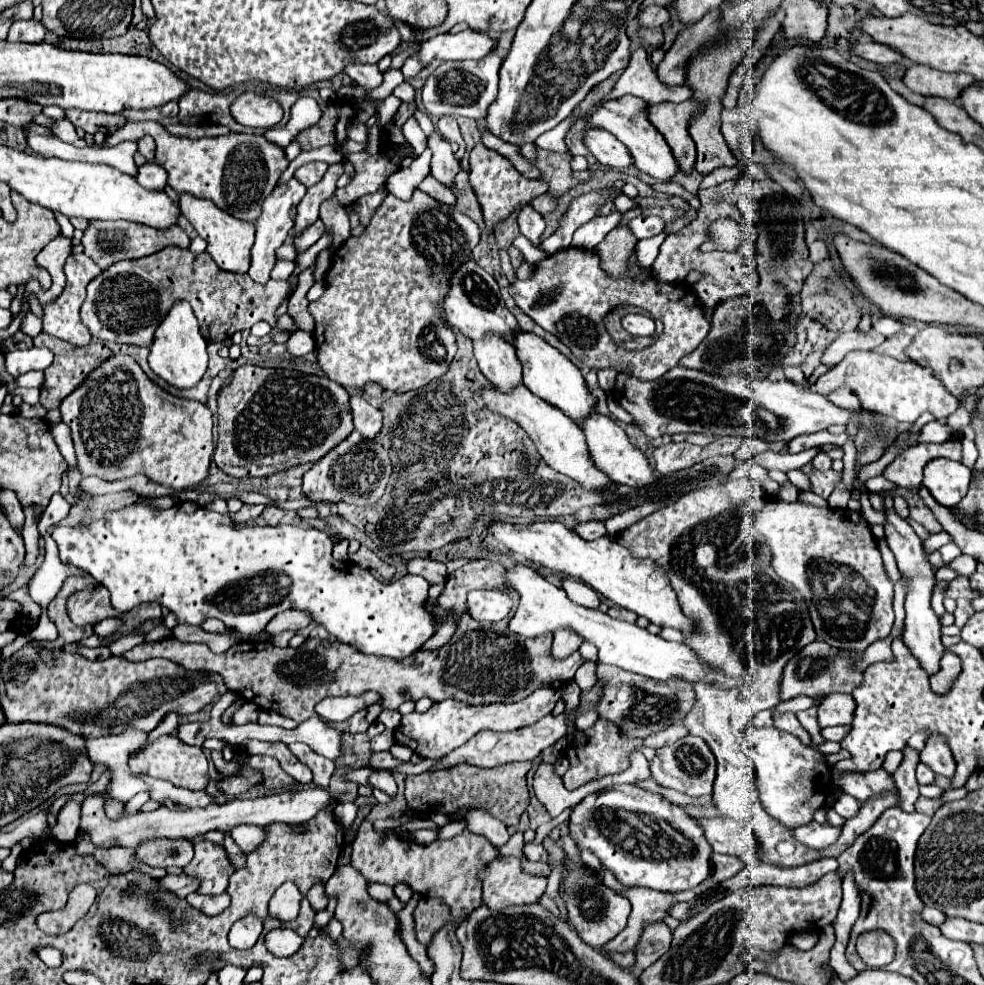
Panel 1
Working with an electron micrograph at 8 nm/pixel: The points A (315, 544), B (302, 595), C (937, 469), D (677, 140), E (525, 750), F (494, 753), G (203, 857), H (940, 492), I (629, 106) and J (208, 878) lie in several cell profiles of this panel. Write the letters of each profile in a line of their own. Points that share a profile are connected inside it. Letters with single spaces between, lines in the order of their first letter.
A B
C H
D
E F
G J
I

